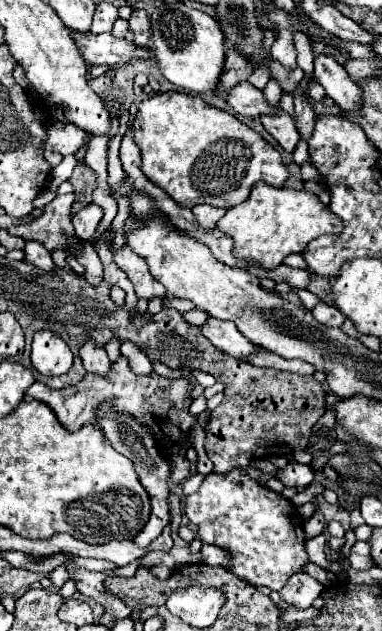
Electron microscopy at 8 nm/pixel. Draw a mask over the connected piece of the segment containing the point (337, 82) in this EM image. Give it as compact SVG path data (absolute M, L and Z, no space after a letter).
M315 58L315 80L343 112L353 112L363 106L363 90L333 58Z

